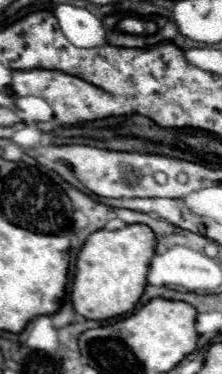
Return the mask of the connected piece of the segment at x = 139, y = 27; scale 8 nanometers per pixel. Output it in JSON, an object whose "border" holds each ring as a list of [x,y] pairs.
{"border":[[[131,16],[123,18],[117,24],[117,28],[123,30],[123,32],[129,32],[129,34],[153,34],[157,30],[155,22],[145,22],[141,18],[131,18]]]}

